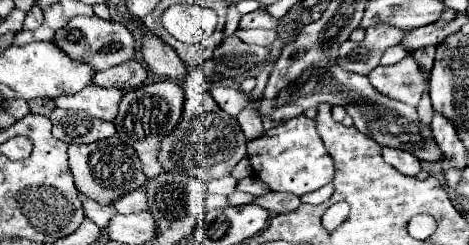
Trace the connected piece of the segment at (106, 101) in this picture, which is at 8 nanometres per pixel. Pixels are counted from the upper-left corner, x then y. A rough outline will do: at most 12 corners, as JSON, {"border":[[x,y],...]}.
{"border":[[89,84],[73,96],[59,96],[59,108],[83,110],[115,120],[121,90]]}

